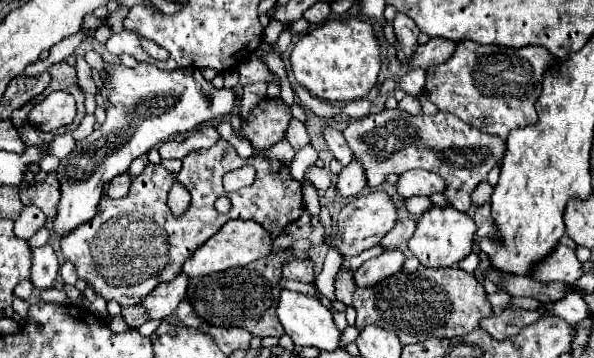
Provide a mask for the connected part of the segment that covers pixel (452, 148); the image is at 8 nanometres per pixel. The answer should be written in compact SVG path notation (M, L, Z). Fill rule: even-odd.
M383 109L381 113L351 121L343 135L353 157L363 165L369 187L379 187L391 173L401 175L409 169L435 171L447 181L447 191L443 195L463 213L473 207L473 189L487 179L487 173L503 159L505 153L505 141L497 141L497 137L489 137L473 129L451 113L415 117L401 109Z

